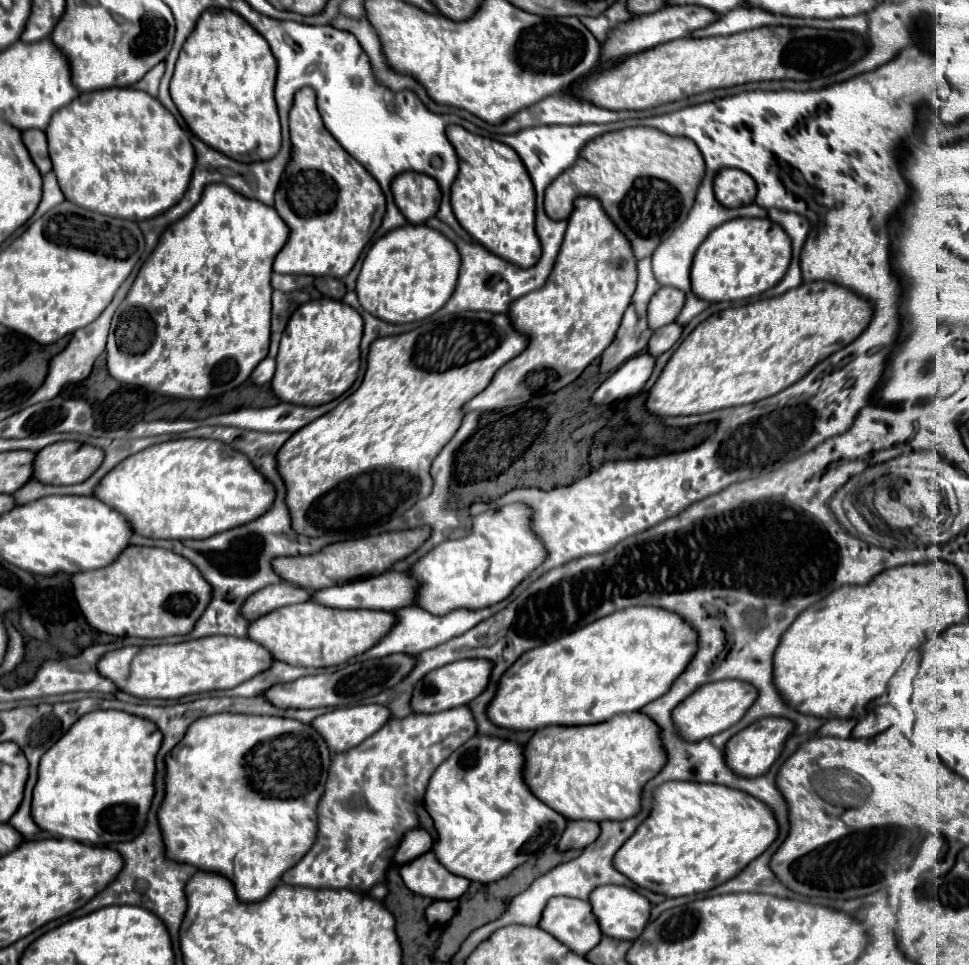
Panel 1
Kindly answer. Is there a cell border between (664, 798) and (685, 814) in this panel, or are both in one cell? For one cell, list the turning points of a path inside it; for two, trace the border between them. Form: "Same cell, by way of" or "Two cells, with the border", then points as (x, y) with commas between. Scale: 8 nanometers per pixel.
Same cell, by way of (672, 795)

